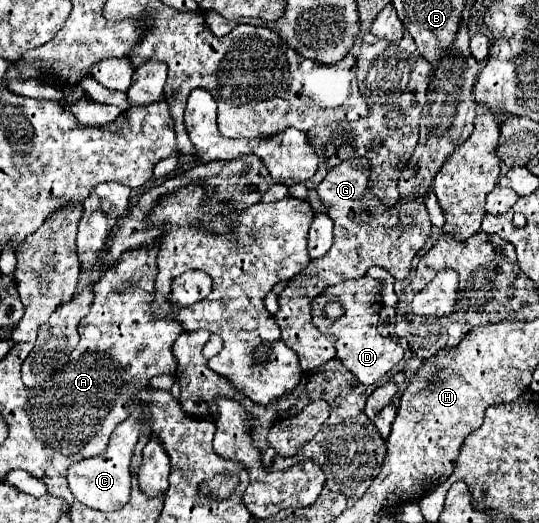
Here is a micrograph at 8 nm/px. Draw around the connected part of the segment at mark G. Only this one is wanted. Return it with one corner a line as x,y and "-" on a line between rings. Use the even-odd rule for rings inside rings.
361,157
343,161
321,181
317,193
321,201
329,205
327,215
335,223
333,247
321,259
313,259
279,293
279,311
273,315
273,319
281,329
281,339
299,355
301,369
317,369
335,357
335,337
319,333
319,329
315,329
311,323
311,301
329,285
363,277
373,265
387,269
397,281
409,277
411,261
429,237
431,223
425,201
397,201
397,205
391,209
367,193
367,175
369,165
367,159
-
359,211
371,213
371,221
367,221
367,225
359,225
355,221

